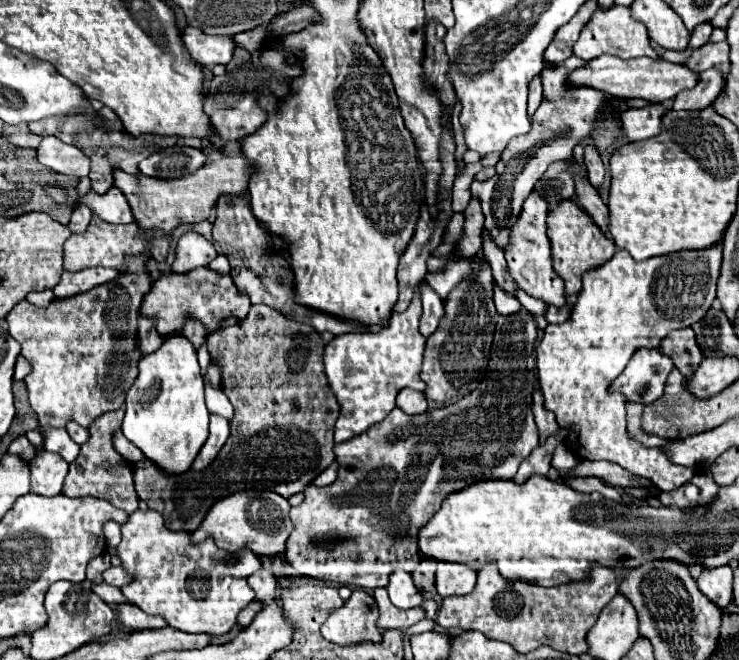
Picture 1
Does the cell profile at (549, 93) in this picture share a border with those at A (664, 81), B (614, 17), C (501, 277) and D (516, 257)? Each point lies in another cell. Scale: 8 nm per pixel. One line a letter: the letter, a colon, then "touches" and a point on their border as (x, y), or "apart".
A: touches (583, 86)
B: touches (580, 57)
C: touches (493, 238)
D: touches (515, 219)

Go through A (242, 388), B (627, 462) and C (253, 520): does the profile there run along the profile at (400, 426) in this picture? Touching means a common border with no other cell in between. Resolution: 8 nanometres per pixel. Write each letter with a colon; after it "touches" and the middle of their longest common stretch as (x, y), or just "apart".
A: touches (333, 452)
B: touches (535, 360)
C: touches (291, 530)

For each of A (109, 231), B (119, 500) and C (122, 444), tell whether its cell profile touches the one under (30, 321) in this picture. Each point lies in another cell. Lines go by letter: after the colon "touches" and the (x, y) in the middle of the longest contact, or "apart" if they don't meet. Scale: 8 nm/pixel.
A: touches (133, 255)
B: touches (103, 414)
C: apart

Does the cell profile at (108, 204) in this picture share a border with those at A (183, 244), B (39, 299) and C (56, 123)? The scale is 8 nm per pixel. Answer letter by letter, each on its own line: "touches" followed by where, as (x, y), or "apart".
A: apart
B: apart
C: touches (99, 192)

